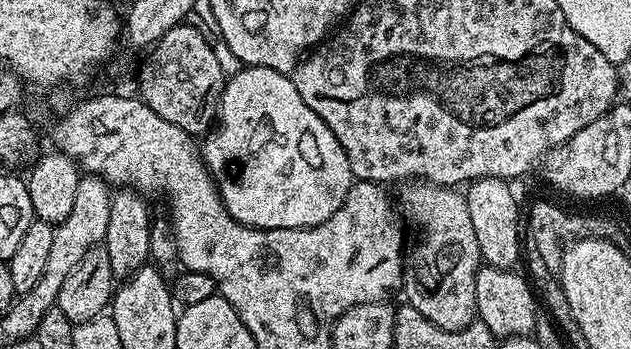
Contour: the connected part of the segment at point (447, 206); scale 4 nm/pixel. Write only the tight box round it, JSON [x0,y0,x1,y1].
[398,180,481,330]

